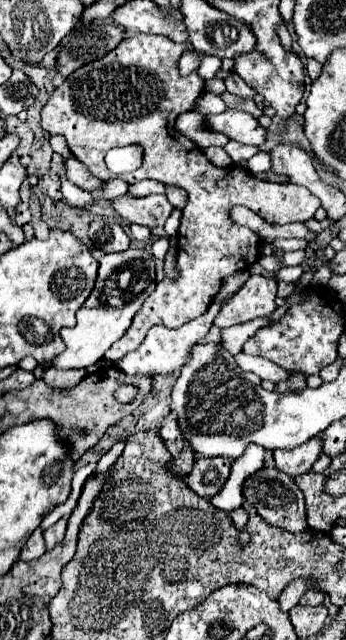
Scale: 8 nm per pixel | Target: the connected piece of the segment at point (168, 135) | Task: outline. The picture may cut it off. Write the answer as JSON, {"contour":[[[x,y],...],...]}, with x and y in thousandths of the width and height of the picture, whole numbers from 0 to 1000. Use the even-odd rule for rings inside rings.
{"contour":[[[434,53],[370,56],[301,91],[202,116],[121,169],[121,200],[150,213],[185,213],[202,238],[301,284],[341,275],[370,288],[439,278],[474,288],[509,288],[549,303],[514,359],[514,434],[474,434],[445,459],[422,466],[370,519],[301,553],[324,566],[393,547],[445,506],[514,513],[590,491],[636,441],[682,422],[723,419],[751,403],[751,372],[665,344],[659,328],[671,322],[699,319],[786,350],[873,347],[902,341],[925,325],[925,313],[890,294],[844,284],[757,284],[682,256],[624,263],[584,238],[561,238],[566,225],[503,206],[509,181],[555,172],[561,156],[584,147],[584,122],[566,113],[543,119],[520,119],[514,113],[514,94],[532,78],[538,72],[491,66],[491,59]],[[370,225],[405,225],[416,231],[410,259],[376,272],[318,269],[301,256],[306,238],[329,228]]]}

